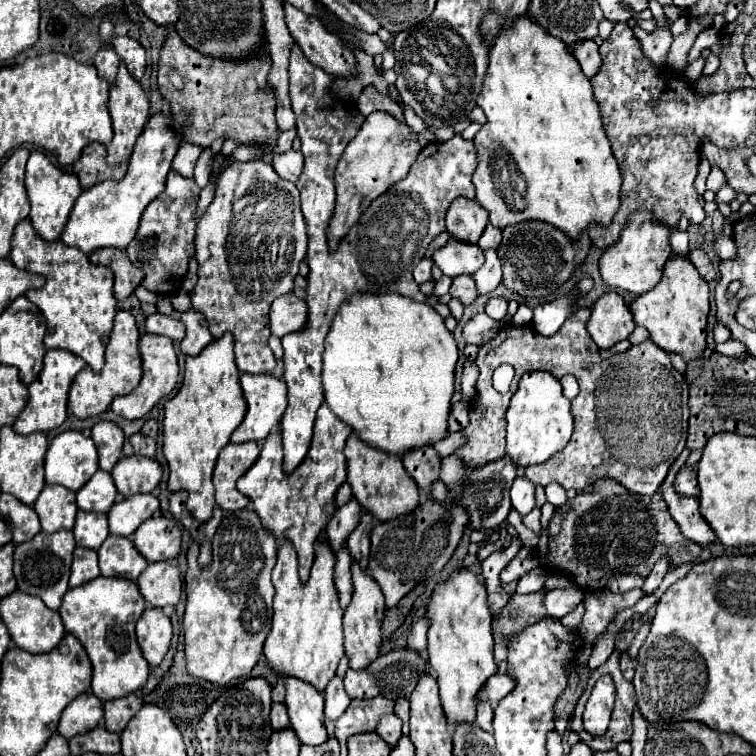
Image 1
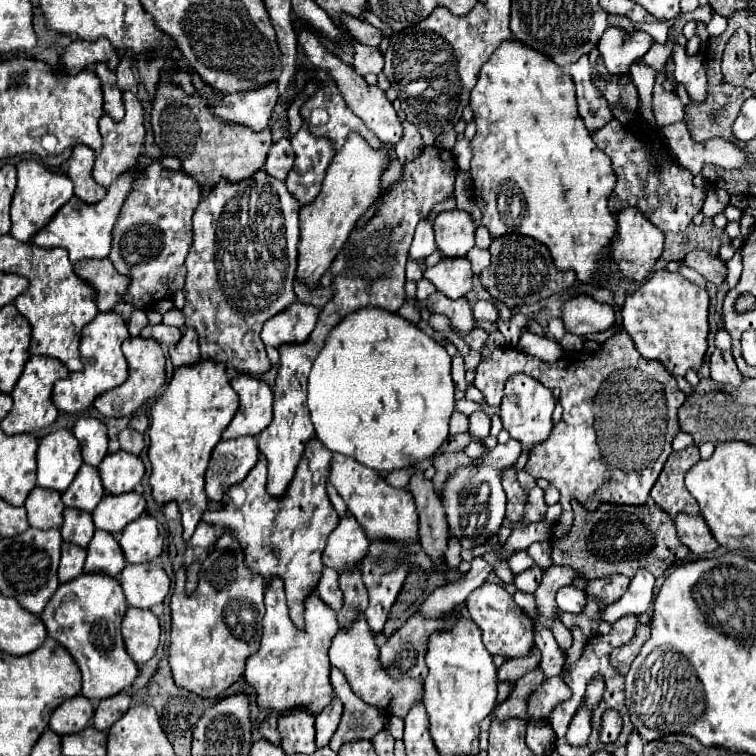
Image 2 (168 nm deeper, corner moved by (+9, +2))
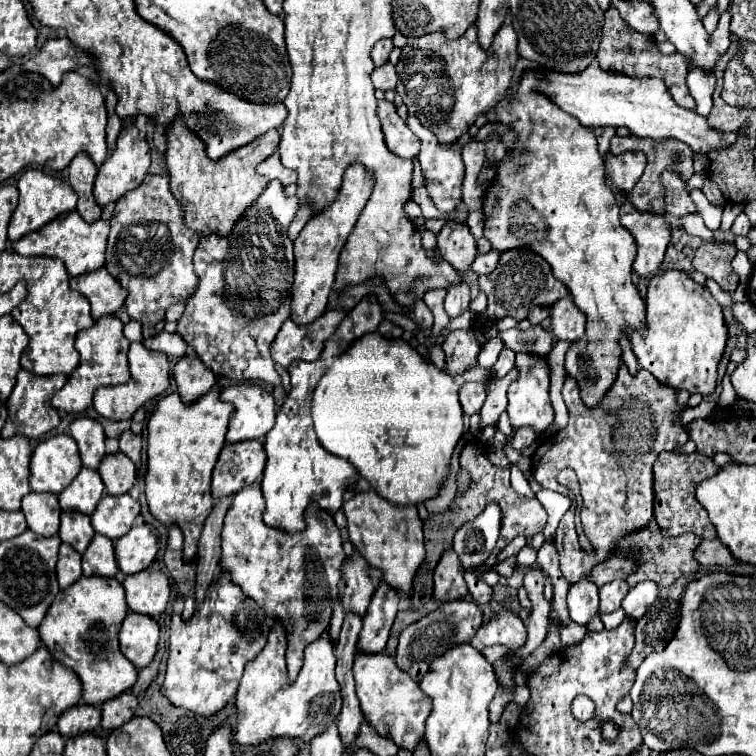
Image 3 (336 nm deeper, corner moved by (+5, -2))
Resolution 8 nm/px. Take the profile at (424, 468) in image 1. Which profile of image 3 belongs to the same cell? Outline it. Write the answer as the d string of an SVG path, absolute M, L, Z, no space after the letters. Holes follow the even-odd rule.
M453 547L441 555L433 573L433 581L435 581L435 597L439 601L459 599L467 593L467 585L463 579L463 565L459 563L459 557L455 555Z

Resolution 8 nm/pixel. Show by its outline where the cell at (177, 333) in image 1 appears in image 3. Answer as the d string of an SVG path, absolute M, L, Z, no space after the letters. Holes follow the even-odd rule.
M159 331L157 335L145 339L143 345L153 351L163 351L169 357L183 357L187 349L187 343L179 333L167 333L167 331Z

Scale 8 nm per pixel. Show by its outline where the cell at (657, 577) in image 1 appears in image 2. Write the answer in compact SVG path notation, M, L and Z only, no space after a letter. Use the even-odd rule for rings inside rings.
M647 569L637 571L637 575L631 579L625 595L619 601L615 601L613 605L607 605L599 613L599 617L607 623L615 623L623 615L645 613L651 605L651 599L653 599L653 585L655 585L655 577Z

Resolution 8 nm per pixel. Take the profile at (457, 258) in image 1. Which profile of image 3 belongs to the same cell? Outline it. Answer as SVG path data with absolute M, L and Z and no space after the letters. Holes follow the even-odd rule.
M465 281L447 287L445 311L451 319L457 317L461 311L465 311L469 307L469 301L471 301L471 291L469 291L469 285Z

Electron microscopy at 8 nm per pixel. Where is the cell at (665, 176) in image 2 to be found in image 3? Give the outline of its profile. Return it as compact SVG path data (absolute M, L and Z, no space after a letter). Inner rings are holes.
M627 151L621 155L605 153L605 169L611 185L619 193L631 193L645 169L645 155L639 151Z

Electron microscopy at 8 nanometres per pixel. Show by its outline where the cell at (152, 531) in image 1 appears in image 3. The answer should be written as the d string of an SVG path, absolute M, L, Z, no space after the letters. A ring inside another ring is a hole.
M145 523L141 527L133 527L127 535L115 541L115 555L121 573L131 575L135 571L143 571L151 565L151 561L159 553L159 541L153 533L153 525Z

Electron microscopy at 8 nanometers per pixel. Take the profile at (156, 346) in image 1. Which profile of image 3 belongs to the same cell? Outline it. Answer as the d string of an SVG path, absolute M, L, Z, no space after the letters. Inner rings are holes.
M131 343L127 357L129 357L131 381L123 383L123 385L115 385L115 387L101 387L97 391L97 395L93 397L93 407L97 409L97 413L111 421L131 419L133 413L141 405L145 405L147 401L159 399L169 387L169 359L165 353L151 351L151 349L143 347L143 343Z

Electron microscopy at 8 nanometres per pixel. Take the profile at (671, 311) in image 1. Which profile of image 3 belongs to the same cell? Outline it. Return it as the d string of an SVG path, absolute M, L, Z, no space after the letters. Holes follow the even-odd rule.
M671 269L655 275L647 285L647 321L643 331L631 333L633 353L643 369L651 371L661 383L687 389L689 393L713 393L717 385L717 363L727 341L727 325L721 305L707 287L691 281L683 271Z

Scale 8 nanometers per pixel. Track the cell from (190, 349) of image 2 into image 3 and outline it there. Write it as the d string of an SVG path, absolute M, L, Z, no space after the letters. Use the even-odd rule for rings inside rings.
M185 355L175 363L173 369L179 395L185 403L191 403L205 395L215 385L215 375L211 369L203 365L203 361L197 359L197 355Z

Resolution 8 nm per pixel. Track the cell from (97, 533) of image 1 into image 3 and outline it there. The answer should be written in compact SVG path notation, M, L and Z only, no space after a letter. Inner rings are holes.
M69 511L69 513L61 513L61 529L59 529L59 537L63 543L75 547L79 553L83 553L91 539L95 535L95 529L91 525L89 515L83 515L79 511Z

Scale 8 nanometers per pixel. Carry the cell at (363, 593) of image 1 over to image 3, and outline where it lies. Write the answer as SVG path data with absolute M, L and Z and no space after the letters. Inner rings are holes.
M357 653L353 673L355 691L367 721L375 725L379 735L391 739L399 747L407 747L409 751L413 751L415 745L423 739L425 719L431 713L431 699L421 691L419 683L403 673L395 665L393 657L385 653Z

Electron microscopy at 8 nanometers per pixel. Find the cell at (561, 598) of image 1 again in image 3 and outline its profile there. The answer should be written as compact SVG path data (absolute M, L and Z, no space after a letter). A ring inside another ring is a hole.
M579 581L569 587L567 593L567 607L569 607L569 617L575 623L589 623L595 615L599 615L599 595L597 587L589 581Z

